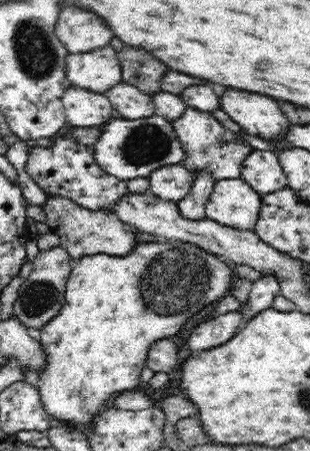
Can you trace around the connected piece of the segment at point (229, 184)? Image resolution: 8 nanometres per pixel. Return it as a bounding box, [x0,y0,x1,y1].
[205,178,261,231]

